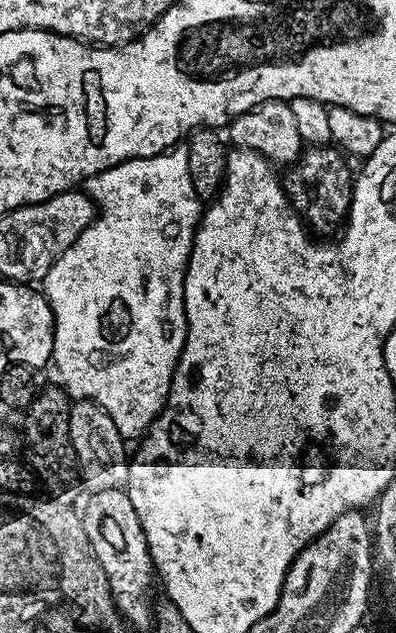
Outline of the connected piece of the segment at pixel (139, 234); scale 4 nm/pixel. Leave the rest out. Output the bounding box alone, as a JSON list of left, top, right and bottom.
[40,145,200,440]

